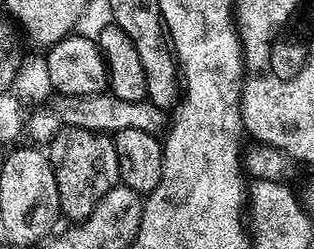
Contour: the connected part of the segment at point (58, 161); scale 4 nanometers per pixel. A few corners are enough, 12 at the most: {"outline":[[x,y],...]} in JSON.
{"outline":[[64,125],[49,143],[62,217],[84,222],[120,185],[106,133]]}

